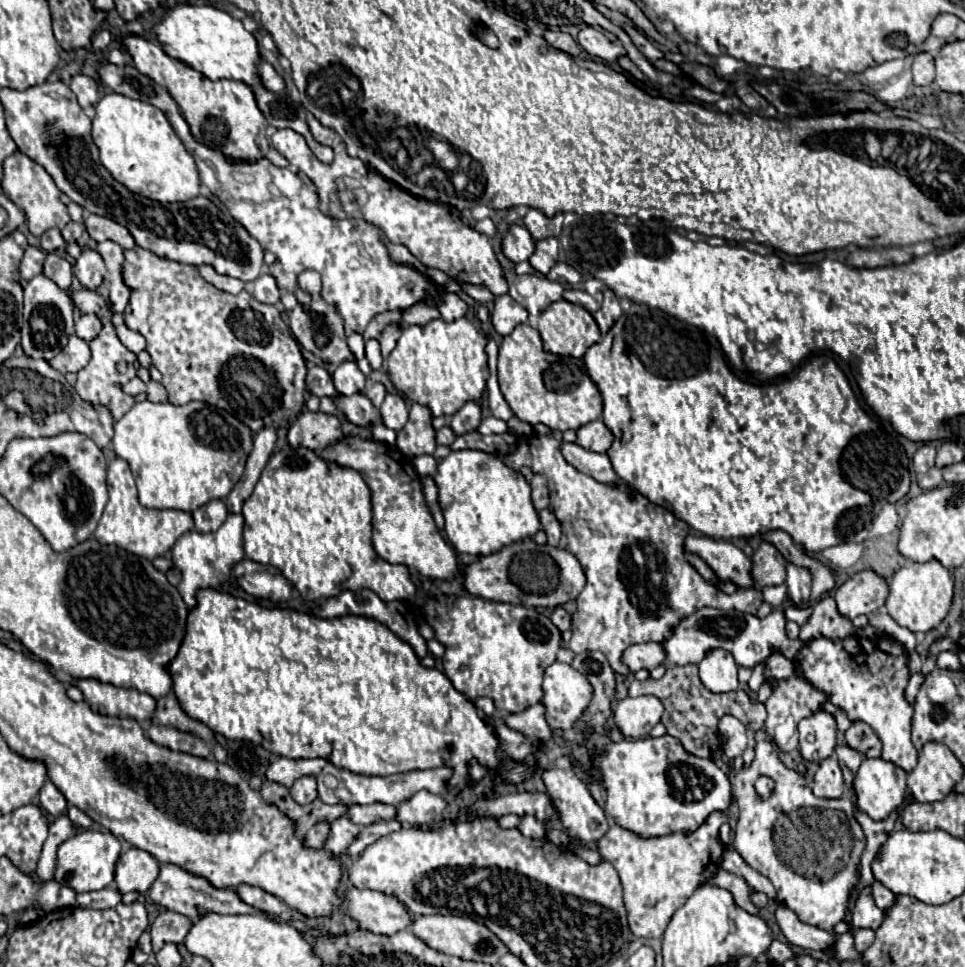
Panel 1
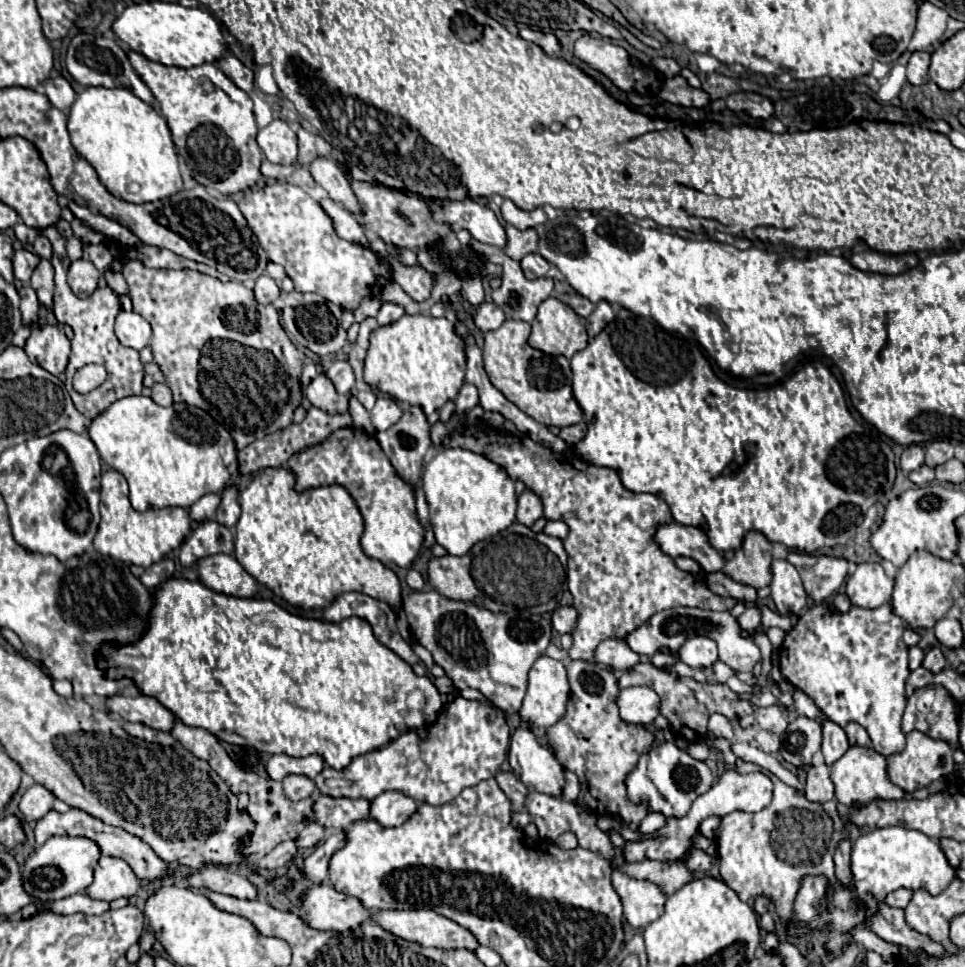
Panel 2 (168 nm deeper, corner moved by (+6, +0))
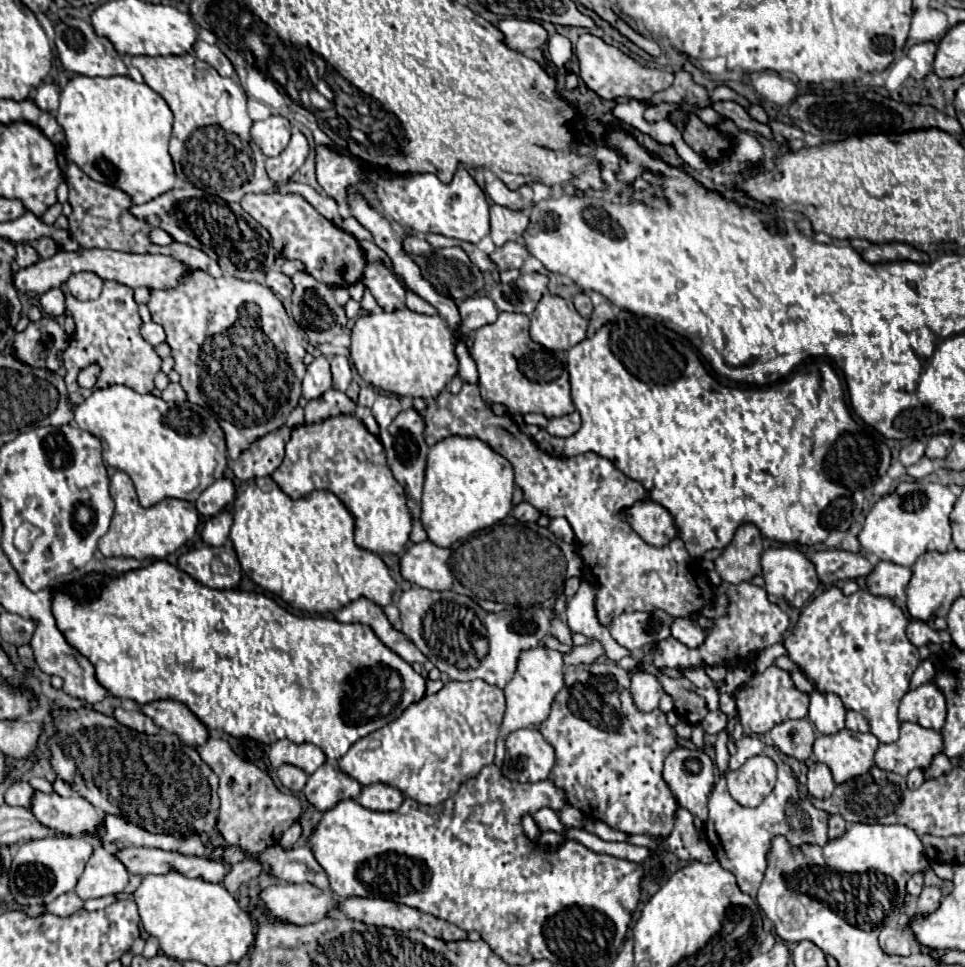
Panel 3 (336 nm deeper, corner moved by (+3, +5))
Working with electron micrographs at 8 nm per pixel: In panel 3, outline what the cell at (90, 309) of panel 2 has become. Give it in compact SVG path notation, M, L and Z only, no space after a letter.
M105 282L103 292L97 300L77 300L69 292L65 294L65 314L73 316L75 320L75 332L71 336L71 344L63 354L63 362L67 368L65 384L69 390L69 398L73 404L75 400L75 388L77 388L77 372L79 368L89 366L91 362L97 362L101 366L101 376L97 378L97 384L91 390L81 388L81 396L89 398L95 390L107 388L111 384L123 384L133 388L139 394L151 392L153 386L153 376L159 372L161 358L149 346L141 334L141 318L137 312L137 302L133 300L133 290L129 286L121 286L119 282Z

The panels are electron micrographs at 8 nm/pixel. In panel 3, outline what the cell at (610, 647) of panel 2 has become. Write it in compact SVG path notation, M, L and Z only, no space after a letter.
M589 640L585 646L573 648L573 652L565 654L563 658L565 658L565 664L581 664L581 662L583 664L591 664L591 662L595 662L601 656L605 656L603 644L597 642L597 640Z

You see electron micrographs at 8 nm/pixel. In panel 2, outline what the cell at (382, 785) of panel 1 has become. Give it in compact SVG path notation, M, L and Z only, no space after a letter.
M456 697L446 703L446 711L426 727L426 733L426 739L418 739L414 731L404 731L398 739L386 743L386 747L360 755L346 769L336 771L332 767L324 767L316 777L316 785L322 793L330 793L326 779L344 777L354 781L352 799L362 797L372 801L384 791L402 791L414 801L438 807L458 797L462 789L494 777L500 771L510 745L510 729L506 725L504 711L484 701L470 701L464 697Z

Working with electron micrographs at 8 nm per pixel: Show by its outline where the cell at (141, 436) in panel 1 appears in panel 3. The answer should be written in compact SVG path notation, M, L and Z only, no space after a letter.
M107 386L105 390L95 390L81 406L75 406L73 414L81 430L87 430L101 440L103 460L131 476L143 508L155 506L165 498L195 502L199 494L219 480L227 468L225 434L219 422L197 404L169 404L155 394L139 394L127 386Z

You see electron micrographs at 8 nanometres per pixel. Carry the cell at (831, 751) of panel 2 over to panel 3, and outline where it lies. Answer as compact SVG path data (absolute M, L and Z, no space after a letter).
M811 694L807 718L815 724L817 732L823 736L833 736L845 728L845 708L835 694Z

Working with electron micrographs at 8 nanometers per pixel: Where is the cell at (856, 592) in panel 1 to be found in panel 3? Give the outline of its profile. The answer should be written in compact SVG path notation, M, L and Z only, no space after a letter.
M879 560L873 572L865 578L865 584L873 596L887 596L887 598L893 598L895 602L903 602L905 586L909 580L911 580L909 568Z

